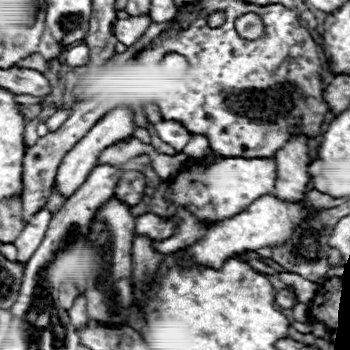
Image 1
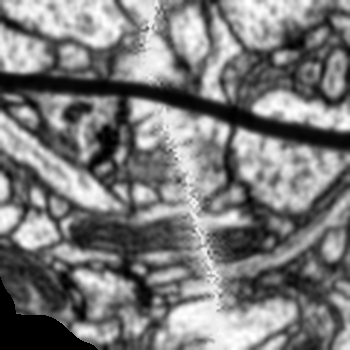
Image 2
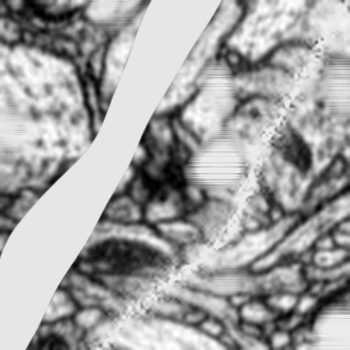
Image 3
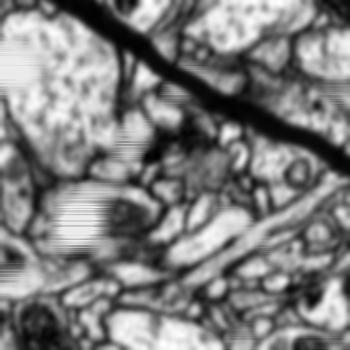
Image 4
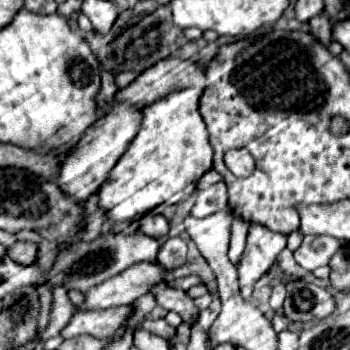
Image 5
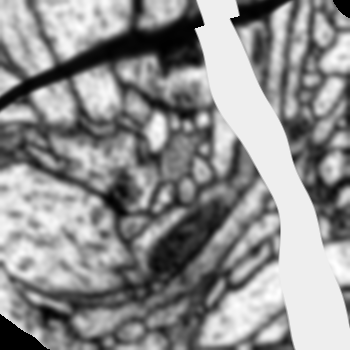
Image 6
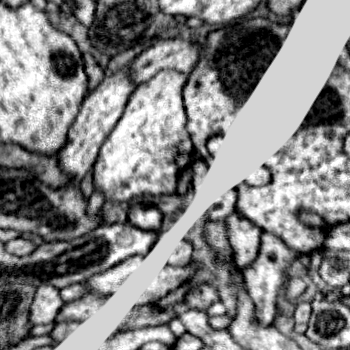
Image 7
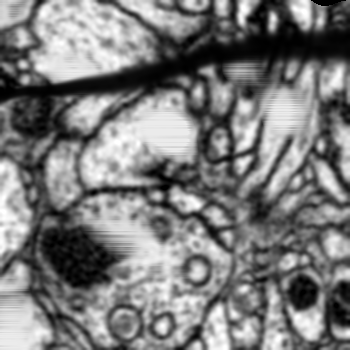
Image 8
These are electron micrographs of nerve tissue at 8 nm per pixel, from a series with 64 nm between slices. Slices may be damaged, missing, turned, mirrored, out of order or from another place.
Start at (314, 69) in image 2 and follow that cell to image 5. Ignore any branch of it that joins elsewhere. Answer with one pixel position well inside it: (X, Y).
(41, 1)

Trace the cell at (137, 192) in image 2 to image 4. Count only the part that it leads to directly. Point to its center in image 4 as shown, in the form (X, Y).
(207, 204)

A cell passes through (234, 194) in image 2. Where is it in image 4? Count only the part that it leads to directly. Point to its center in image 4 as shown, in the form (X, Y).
(109, 169)

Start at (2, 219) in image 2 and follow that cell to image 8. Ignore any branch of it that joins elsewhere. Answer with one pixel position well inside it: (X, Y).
(216, 331)

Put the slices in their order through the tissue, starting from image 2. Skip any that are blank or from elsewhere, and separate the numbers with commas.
2, 6, 3, 4, 1, 8, 7, 5

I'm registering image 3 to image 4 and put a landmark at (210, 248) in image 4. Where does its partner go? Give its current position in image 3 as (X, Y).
(234, 268)

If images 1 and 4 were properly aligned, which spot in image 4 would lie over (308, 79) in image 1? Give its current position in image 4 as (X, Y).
(283, 87)

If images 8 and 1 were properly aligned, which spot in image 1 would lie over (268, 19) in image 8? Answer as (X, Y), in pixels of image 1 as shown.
(48, 346)

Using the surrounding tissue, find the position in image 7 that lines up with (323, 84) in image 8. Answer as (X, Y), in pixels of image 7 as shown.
(126, 332)

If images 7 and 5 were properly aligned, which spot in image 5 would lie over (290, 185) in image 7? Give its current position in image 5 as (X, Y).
(272, 172)

